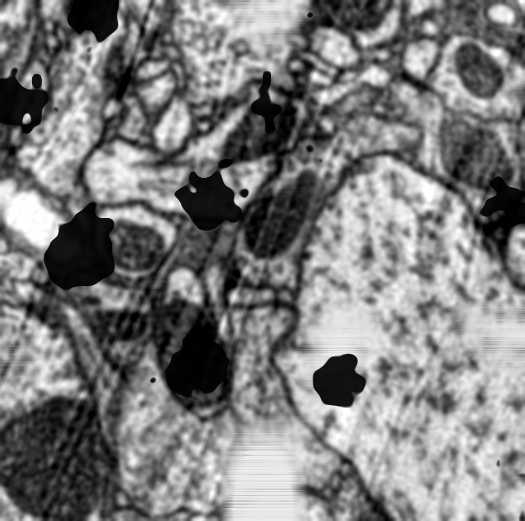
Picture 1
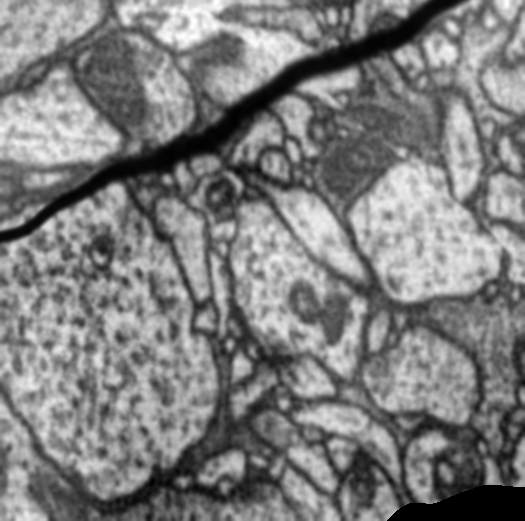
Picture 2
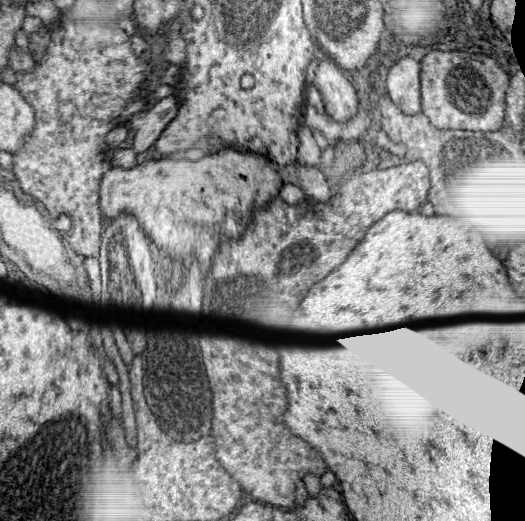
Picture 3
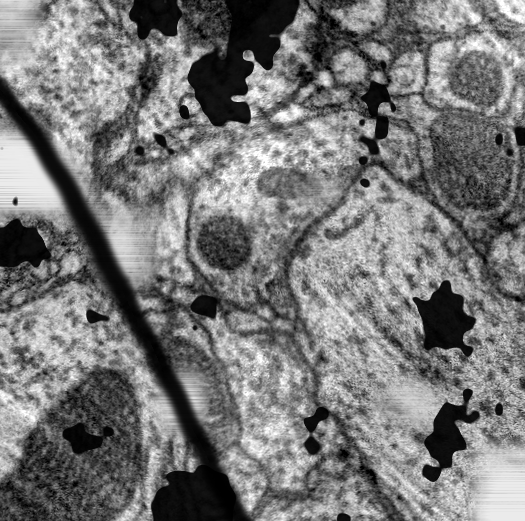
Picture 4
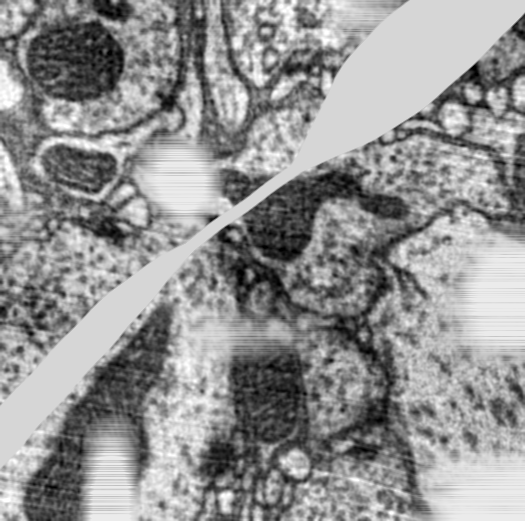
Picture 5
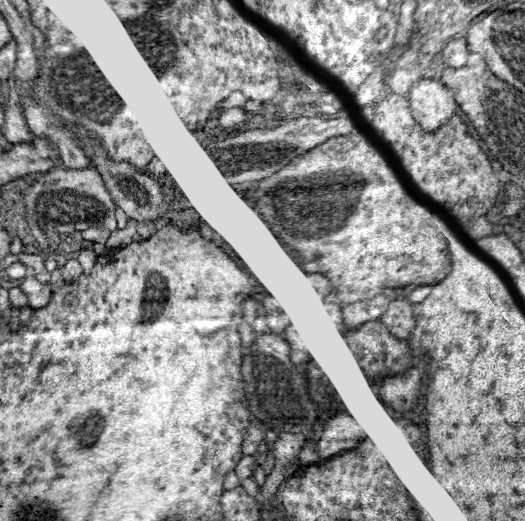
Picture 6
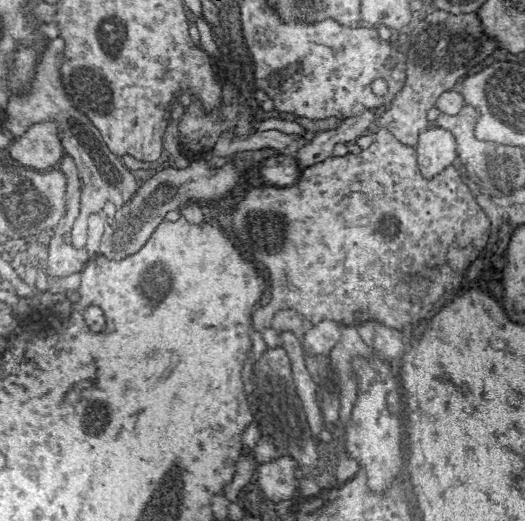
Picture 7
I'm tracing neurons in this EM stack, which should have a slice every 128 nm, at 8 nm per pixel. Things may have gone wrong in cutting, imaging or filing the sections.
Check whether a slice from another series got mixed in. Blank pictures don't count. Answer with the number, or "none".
2

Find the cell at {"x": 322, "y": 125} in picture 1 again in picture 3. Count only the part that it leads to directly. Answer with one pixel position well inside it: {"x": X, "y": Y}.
{"x": 311, "y": 184}

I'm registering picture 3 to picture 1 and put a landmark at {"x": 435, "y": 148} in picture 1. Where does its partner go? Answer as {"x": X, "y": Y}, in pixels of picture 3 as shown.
{"x": 443, "y": 181}

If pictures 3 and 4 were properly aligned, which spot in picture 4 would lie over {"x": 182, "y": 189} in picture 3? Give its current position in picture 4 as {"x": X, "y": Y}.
{"x": 160, "y": 181}

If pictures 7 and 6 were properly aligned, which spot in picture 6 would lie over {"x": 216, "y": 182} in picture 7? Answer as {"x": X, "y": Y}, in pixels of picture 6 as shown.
{"x": 267, "y": 156}

